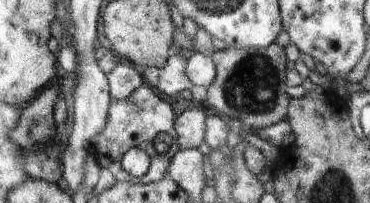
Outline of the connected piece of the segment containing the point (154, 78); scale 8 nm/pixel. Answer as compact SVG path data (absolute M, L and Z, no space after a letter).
M175 49L169 54L169 60L163 68L144 68L143 76L147 80L147 86L157 90L166 98L172 98L194 86L187 78L185 69L186 59Z

